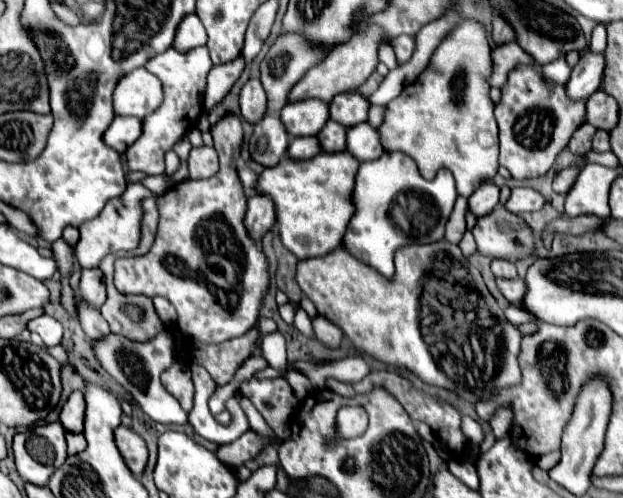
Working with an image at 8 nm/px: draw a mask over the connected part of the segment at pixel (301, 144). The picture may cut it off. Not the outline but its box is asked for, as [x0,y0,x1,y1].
[288,137,322,159]

